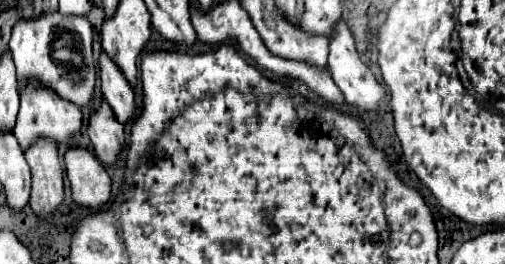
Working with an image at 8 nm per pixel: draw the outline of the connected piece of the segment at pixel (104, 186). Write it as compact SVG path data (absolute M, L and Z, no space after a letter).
M68 148L64 164L74 202L88 208L100 208L110 200L110 176L106 174L104 164L88 148Z

